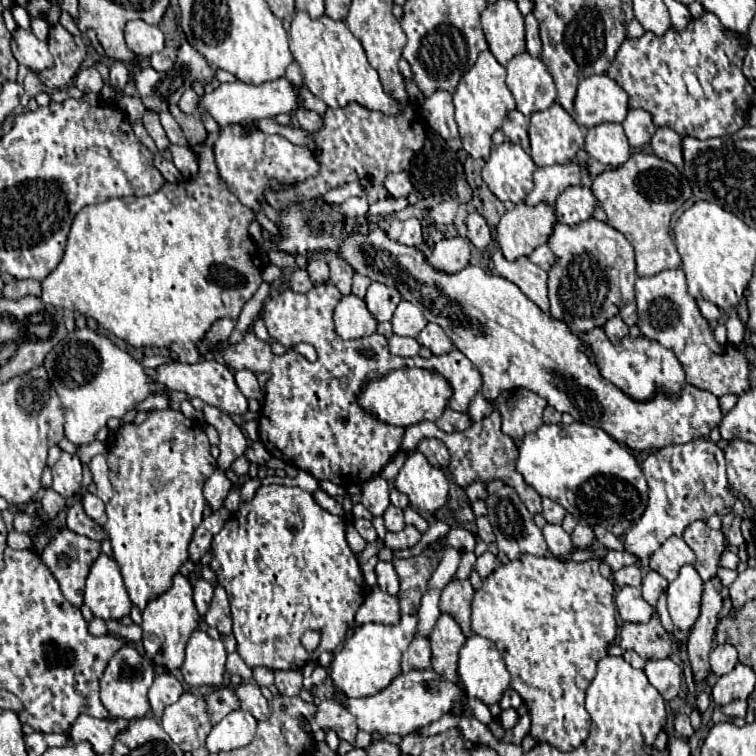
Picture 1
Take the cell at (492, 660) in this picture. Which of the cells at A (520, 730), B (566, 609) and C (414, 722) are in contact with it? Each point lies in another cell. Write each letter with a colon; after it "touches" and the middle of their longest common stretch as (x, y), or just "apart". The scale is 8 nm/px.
A: apart
B: touches (499, 652)
C: touches (473, 697)

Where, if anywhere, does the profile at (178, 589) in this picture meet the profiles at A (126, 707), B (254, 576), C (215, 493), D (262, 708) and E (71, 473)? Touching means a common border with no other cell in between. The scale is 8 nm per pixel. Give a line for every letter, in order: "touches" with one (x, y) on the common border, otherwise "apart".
A: touches (148, 657)
B: apart
C: apart
D: apart
E: apart

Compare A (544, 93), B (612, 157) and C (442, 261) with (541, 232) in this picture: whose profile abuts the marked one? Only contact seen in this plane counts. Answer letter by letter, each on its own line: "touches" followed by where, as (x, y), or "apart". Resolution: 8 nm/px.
A: apart
B: apart
C: apart

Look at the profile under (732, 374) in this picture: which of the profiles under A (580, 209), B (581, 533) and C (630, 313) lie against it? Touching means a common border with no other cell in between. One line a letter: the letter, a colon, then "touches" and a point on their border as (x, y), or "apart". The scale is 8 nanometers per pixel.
A: apart
B: apart
C: touches (636, 311)

